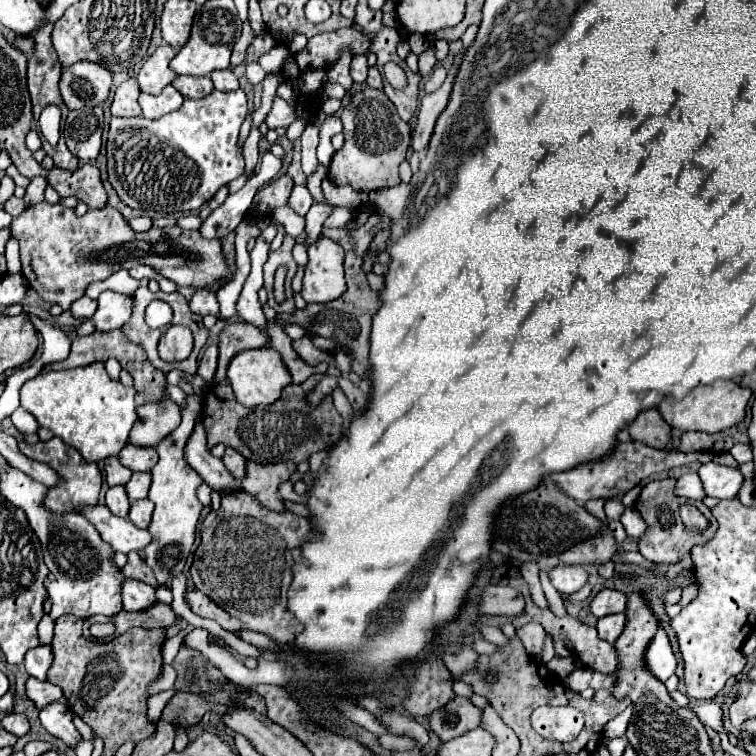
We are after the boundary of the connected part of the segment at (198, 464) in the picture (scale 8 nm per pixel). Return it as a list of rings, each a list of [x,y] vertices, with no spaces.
[[[195,424],[195,430],[185,446],[185,460],[189,460],[189,466],[203,478],[203,482],[217,490],[221,496],[241,492],[241,482],[235,480],[229,470],[223,466],[219,458],[213,458],[211,452],[205,446],[205,428],[201,424]]]

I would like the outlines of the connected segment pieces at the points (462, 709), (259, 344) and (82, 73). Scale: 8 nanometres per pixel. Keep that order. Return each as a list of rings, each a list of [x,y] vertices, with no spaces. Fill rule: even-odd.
[[[455,696],[439,710],[429,714],[429,730],[435,732],[443,742],[477,728],[479,722],[481,722],[481,710],[473,706],[469,698],[461,696]]]
[[[227,322],[221,332],[219,366],[217,366],[213,384],[219,384],[225,380],[227,364],[231,362],[233,356],[237,356],[243,350],[253,350],[253,348],[263,348],[263,346],[265,346],[265,334],[261,330],[257,330],[253,324]]]
[[[77,62],[69,68],[63,68],[59,82],[63,102],[69,110],[83,106],[99,106],[107,100],[111,86],[111,72],[95,62]]]

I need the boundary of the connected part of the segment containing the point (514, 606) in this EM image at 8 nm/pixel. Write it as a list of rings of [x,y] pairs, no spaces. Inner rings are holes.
[[[487,586],[479,600],[479,614],[487,616],[517,616],[525,608],[523,596],[507,586]]]

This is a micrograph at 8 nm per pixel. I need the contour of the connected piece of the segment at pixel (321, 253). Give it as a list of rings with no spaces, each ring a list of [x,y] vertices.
[[[319,238],[309,246],[309,264],[303,276],[305,302],[331,302],[345,292],[343,250],[329,238]]]

